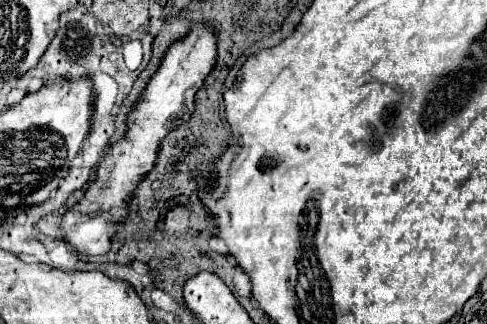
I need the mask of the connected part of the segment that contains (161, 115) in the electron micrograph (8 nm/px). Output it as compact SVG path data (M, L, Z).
M192 26L190 34L170 46L162 66L148 82L144 96L134 106L128 116L128 134L124 140L114 144L98 166L98 180L90 186L88 194L80 204L76 204L62 220L64 238L86 256L106 254L110 248L110 238L114 236L114 224L126 218L126 200L134 192L140 176L152 168L156 160L156 148L164 138L166 128L188 120L194 112L194 92L202 86L204 78L216 64L216 42L214 32L208 26Z

